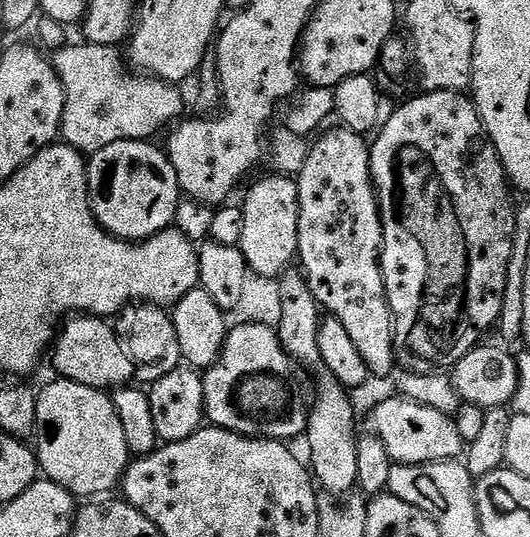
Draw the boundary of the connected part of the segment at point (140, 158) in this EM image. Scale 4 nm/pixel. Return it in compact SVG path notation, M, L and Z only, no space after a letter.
M125 139L107 145L101 151L95 151L87 162L89 172L89 206L97 217L97 223L108 234L122 242L145 242L151 236L170 229L174 225L177 206L183 201L181 185L175 168L169 162L164 149L152 146L152 141L133 141Z

